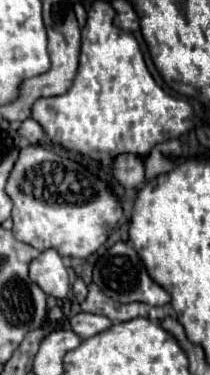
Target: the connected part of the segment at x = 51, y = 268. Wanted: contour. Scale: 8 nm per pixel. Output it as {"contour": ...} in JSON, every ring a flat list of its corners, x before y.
{"contour":[[56,249,42,251,30,263,30,279,46,293,56,299,64,299,70,291,70,275,62,255]]}

